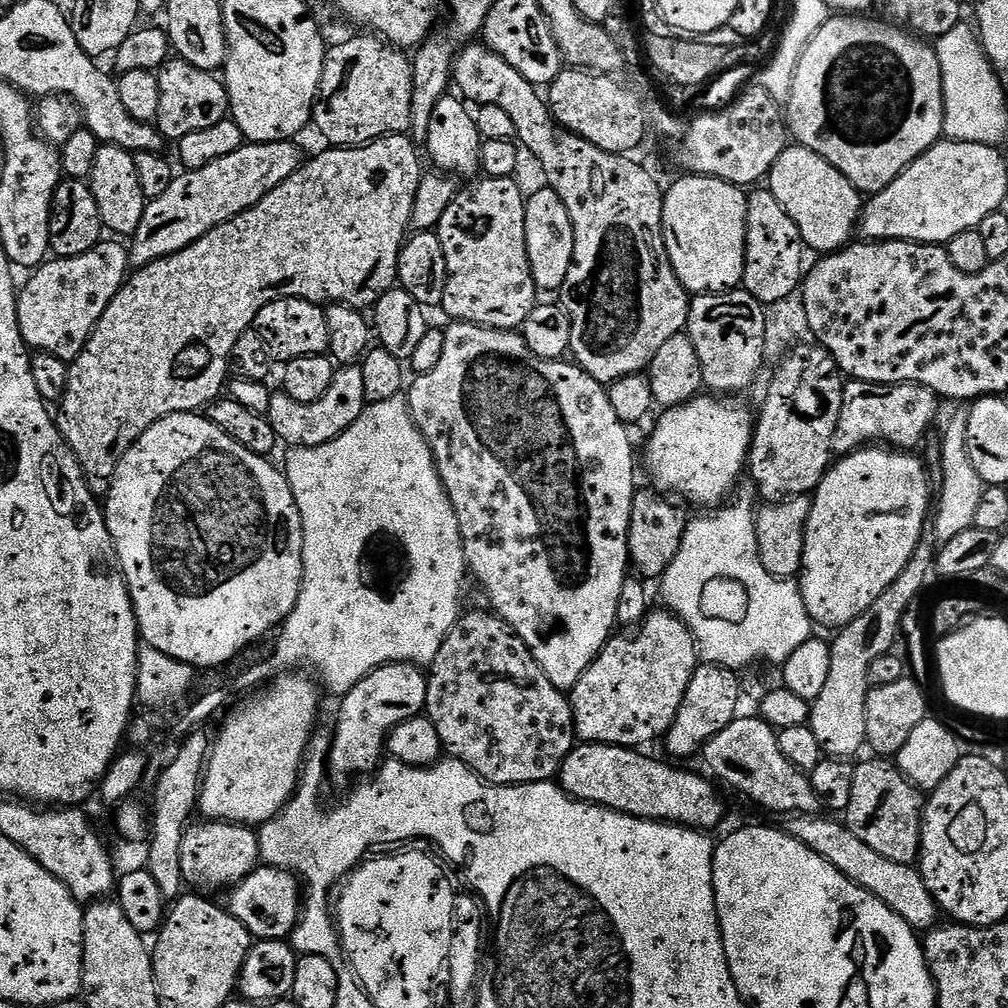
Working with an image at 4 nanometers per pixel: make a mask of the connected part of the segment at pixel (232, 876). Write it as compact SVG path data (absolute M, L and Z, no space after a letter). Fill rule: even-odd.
M193 823L182 838L180 865L185 885L193 884L196 887L193 889L212 893L219 888L228 890L233 884L240 884L261 863L259 835L251 827L242 824L200 823L204 824Z

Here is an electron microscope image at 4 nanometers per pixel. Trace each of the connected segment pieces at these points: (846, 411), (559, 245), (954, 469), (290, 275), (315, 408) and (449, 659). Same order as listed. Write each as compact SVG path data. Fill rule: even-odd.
M849 379L844 385L842 414L838 414L832 451L843 458L881 442L896 450L916 450L931 430L940 404L941 397L921 384L875 384Z
M541 186L533 196L531 193L527 197L526 250L537 289L541 293L563 289L574 258L574 226L562 198L558 198L556 191L550 187Z
M960 414L954 417L944 432L944 444L939 445L940 467L938 472L939 475L944 475L944 481L941 482L940 488L938 484L938 507L934 512L934 527L936 539L941 545L950 542L958 534L962 534L962 530L973 527L974 514L978 514L978 502L982 502L982 494L986 487L982 478L978 478L978 470L974 470L974 462L970 462L970 454L966 450L967 425L967 415Z
M401 134L399 136L382 136L378 140L372 141L371 144L361 144L355 148L337 148L335 146L329 147L329 152L320 152L316 157L305 159L304 164L294 174L290 174L290 178L286 178L286 182L282 182L282 186L278 186L274 190L270 190L270 194L266 194L266 198L262 198L262 202L258 202L250 210L246 210L242 214L238 214L232 220L228 220L222 226L218 226L214 230L210 230L210 234L206 234L202 238L198 238L198 242L194 242L190 246L186 246L186 250L182 250L178 254L169 256L166 260L159 260L158 262L150 262L145 268L135 269L129 275L128 279L124 281L122 287L118 290L118 294L110 302L110 306L106 306L106 314L102 314L102 318L98 318L98 326L90 334L90 338L86 342L86 346L82 350L82 354L77 360L71 361L70 364L70 387L66 390L64 399L59 401L58 408L60 408L60 416L58 412L58 423L60 432L64 436L64 440L70 446L72 453L78 458L78 462L84 471L84 477L88 479L88 485L92 493L98 498L104 498L108 495L108 485L112 483L114 474L118 470L118 462L126 454L126 450L130 450L130 446L134 446L134 442L142 434L146 434L146 430L150 430L150 426L154 426L154 422L158 422L167 416L173 416L179 412L194 412L199 413L201 410L207 409L208 405L213 400L221 395L220 392L225 391L226 381L229 379L228 368L230 369L230 361L232 359L232 351L234 350L234 342L238 342L238 338L242 338L244 332L249 331L255 325L258 318L258 310L262 310L262 306L266 306L275 300L281 300L283 296L297 296L303 300L309 300L315 304L324 306L327 304L349 304L352 308L359 308L361 310L371 309L380 300L380 295L383 292L389 292L391 288L397 287L398 281L396 278L396 271L398 270L398 258L400 257L400 250L404 247L404 241L410 232L410 225L412 223L412 211L414 210L414 194L418 194L418 182L422 175L422 167L420 168L420 156L416 153L417 145L413 143L407 135Z
M359 363L346 364L336 369L334 382L330 382L330 390L318 398L318 402L309 404L297 404L280 408L274 406L268 412L270 426L274 426L274 434L281 445L288 448L309 448L310 446L322 446L334 438L338 438L362 414L362 410L368 404L362 370Z
M485 610L485 612L465 611L450 630L448 637L442 642L442 650L438 650L437 657L434 658L427 677L428 693L424 703L426 715L430 722L434 722L434 730L438 730L438 738L442 742L444 752L451 759L465 764L471 772L476 773L487 784L501 784L502 786L543 784L559 777L562 762L566 762L566 758L578 743L576 723L572 717L571 699L565 693L559 692L550 682L550 678L546 678L542 666L538 666L538 662L534 658L532 651L526 646L526 642L522 642L520 635L501 616L495 615L488 610Z

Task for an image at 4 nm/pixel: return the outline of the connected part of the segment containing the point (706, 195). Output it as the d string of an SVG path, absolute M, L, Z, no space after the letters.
M684 174L672 184L672 189L664 192L664 241L670 262L674 266L674 274L682 282L682 286L690 294L707 294L710 292L731 292L741 287L744 279L744 247L746 246L746 210L748 197L743 187L719 180L713 176L694 176Z

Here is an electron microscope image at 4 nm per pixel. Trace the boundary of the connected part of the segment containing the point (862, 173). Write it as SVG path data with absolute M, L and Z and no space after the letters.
M836 14L817 27L811 40L804 45L800 59L796 62L796 73L792 83L792 96L786 101L786 123L791 139L799 147L814 150L826 162L833 164L839 172L850 181L862 194L875 194L881 192L904 168L908 168L918 157L939 144L944 136L944 91L942 90L942 70L938 62L938 54L931 43L917 38L913 33L879 18L869 18L864 14Z

